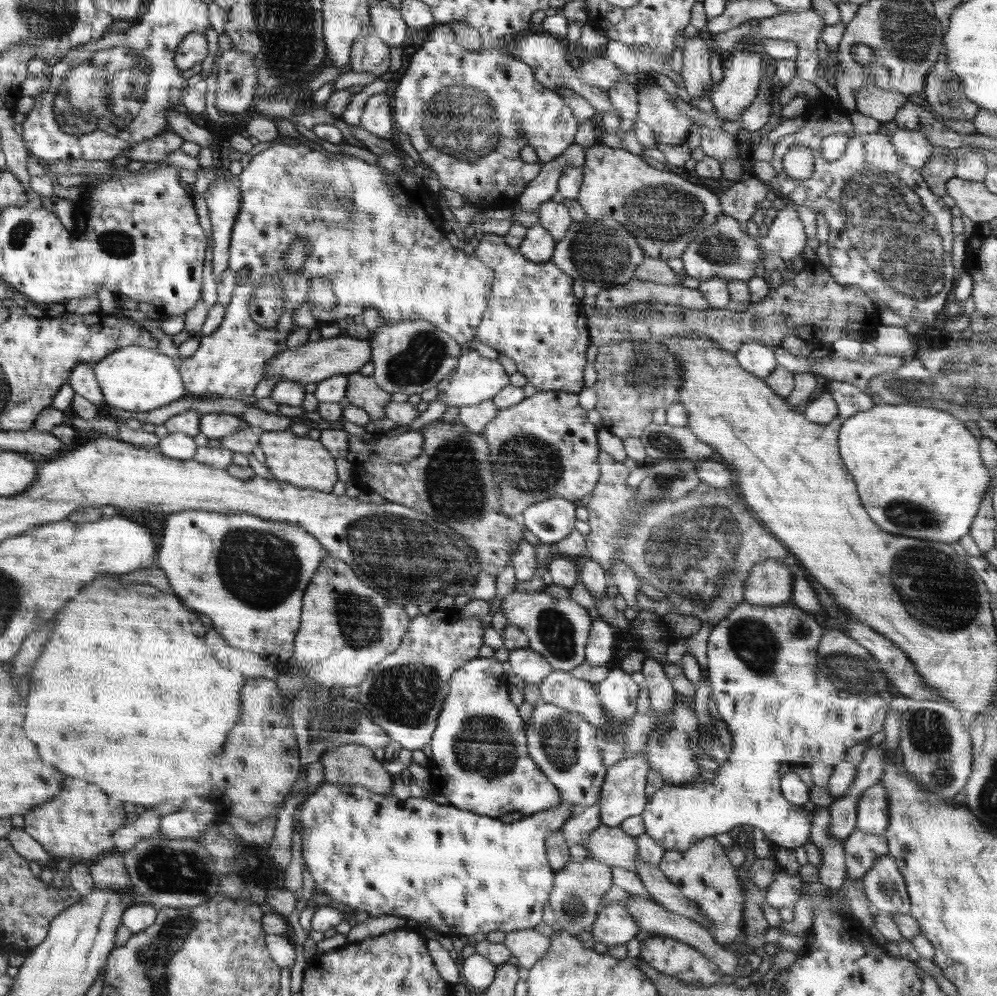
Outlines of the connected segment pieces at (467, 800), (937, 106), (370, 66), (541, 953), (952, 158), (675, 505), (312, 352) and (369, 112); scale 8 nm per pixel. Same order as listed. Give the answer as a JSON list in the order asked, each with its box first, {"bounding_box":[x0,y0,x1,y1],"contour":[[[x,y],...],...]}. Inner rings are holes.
[{"bounding_box":[430,657,562,819],"contour":[[[476,657],[464,667],[458,668],[450,679],[450,695],[446,696],[441,715],[437,720],[437,732],[430,743],[430,759],[435,775],[435,792],[446,796],[449,804],[479,815],[499,819],[508,812],[533,815],[557,807],[562,801],[561,793],[534,762],[528,750],[526,723],[522,721],[520,708],[510,702],[506,674],[495,657]]]},{"bounding_box":[922,47,981,120],"contour":[[[944,47],[937,62],[927,74],[922,90],[929,108],[937,116],[946,116],[954,120],[972,120],[981,107],[965,98],[961,90],[961,81],[955,76],[955,72],[948,68]]]},{"bounding_box":[350,32,390,78],"contour":[[[374,32],[358,35],[350,51],[352,72],[370,72],[380,78],[390,66],[390,48]]]},{"bounding_box":[503,929,551,970],"contour":[[[536,929],[515,930],[506,933],[503,943],[518,958],[519,967],[530,970],[547,955],[551,938]]]},{"bounding_box":[919,145,957,198],"contour":[[[934,145],[932,156],[924,166],[919,168],[928,188],[936,196],[941,198],[946,196],[947,188],[945,186],[951,178],[955,177],[957,161],[955,148]]]},{"bounding_box":[582,452,788,627],"contour":[[[599,452],[599,479],[594,491],[582,502],[588,511],[591,531],[585,536],[587,554],[605,572],[613,566],[613,558],[619,556],[624,564],[641,578],[666,594],[674,611],[686,616],[696,616],[701,622],[709,622],[713,627],[730,614],[743,601],[744,581],[751,568],[767,558],[780,559],[788,554],[784,544],[776,538],[745,504],[736,484],[728,488],[716,488],[701,483],[692,492],[677,499],[650,501],[638,512],[629,507],[629,500],[636,495],[636,489],[626,486],[629,469],[622,462],[614,460],[610,454]],[[623,518],[631,518],[633,527],[623,533]]]},{"bounding_box":[264,336,373,384],"contour":[[[336,336],[330,339],[320,339],[318,342],[307,341],[303,346],[298,346],[290,350],[282,352],[281,355],[276,355],[269,362],[269,366],[265,368],[264,377],[281,376],[283,380],[293,380],[298,384],[310,384],[310,382],[320,382],[321,380],[329,379],[334,375],[348,375],[350,373],[359,372],[362,366],[373,359],[373,346],[370,340],[360,340],[356,337]]]},{"bounding_box":[361,93,392,140],"contour":[[[388,93],[374,94],[368,98],[361,116],[361,127],[378,138],[390,140],[392,132],[392,106]]]}]

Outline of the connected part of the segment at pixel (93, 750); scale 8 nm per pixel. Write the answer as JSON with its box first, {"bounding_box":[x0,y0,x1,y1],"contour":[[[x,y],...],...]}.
{"bounding_box":[26,576,242,806],"contour":[[[100,576],[94,580],[94,584],[86,584],[86,592],[80,592],[58,612],[56,616],[56,626],[50,636],[50,644],[46,644],[46,652],[42,652],[37,662],[28,672],[30,680],[30,694],[28,694],[28,704],[30,712],[26,712],[26,732],[30,732],[30,740],[42,748],[42,756],[54,764],[60,772],[66,772],[67,776],[82,780],[90,780],[90,784],[97,784],[108,795],[116,795],[122,802],[134,802],[142,806],[154,806],[164,802],[174,802],[174,800],[186,800],[188,796],[206,796],[210,794],[212,782],[210,782],[210,766],[212,766],[212,756],[220,752],[226,734],[238,726],[238,712],[240,702],[238,698],[242,696],[242,686],[226,686],[232,678],[226,668],[222,668],[212,651],[205,645],[203,638],[191,631],[188,624],[190,612],[180,604],[176,596],[156,596],[156,588],[144,584],[144,586],[134,586],[134,584],[120,584],[118,576]]]}

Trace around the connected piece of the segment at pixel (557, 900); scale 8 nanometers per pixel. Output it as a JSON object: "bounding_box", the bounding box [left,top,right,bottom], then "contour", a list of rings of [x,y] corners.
{"bounding_box":[549,856,612,935],"contour":[[[588,856],[584,861],[570,861],[568,866],[560,869],[554,883],[554,888],[549,895],[549,903],[556,917],[556,924],[561,930],[571,935],[590,930],[588,916],[594,914],[594,904],[600,904],[600,898],[610,890],[612,886],[611,867],[598,859]]]}

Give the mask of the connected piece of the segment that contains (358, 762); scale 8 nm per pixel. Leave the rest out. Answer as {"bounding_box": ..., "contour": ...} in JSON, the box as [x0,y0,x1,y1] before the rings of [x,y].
{"bounding_box":[320,744,394,794],"contour":[[[345,744],[326,750],[320,758],[325,780],[331,783],[360,785],[375,793],[389,794],[394,775],[388,773],[370,748]]]}

